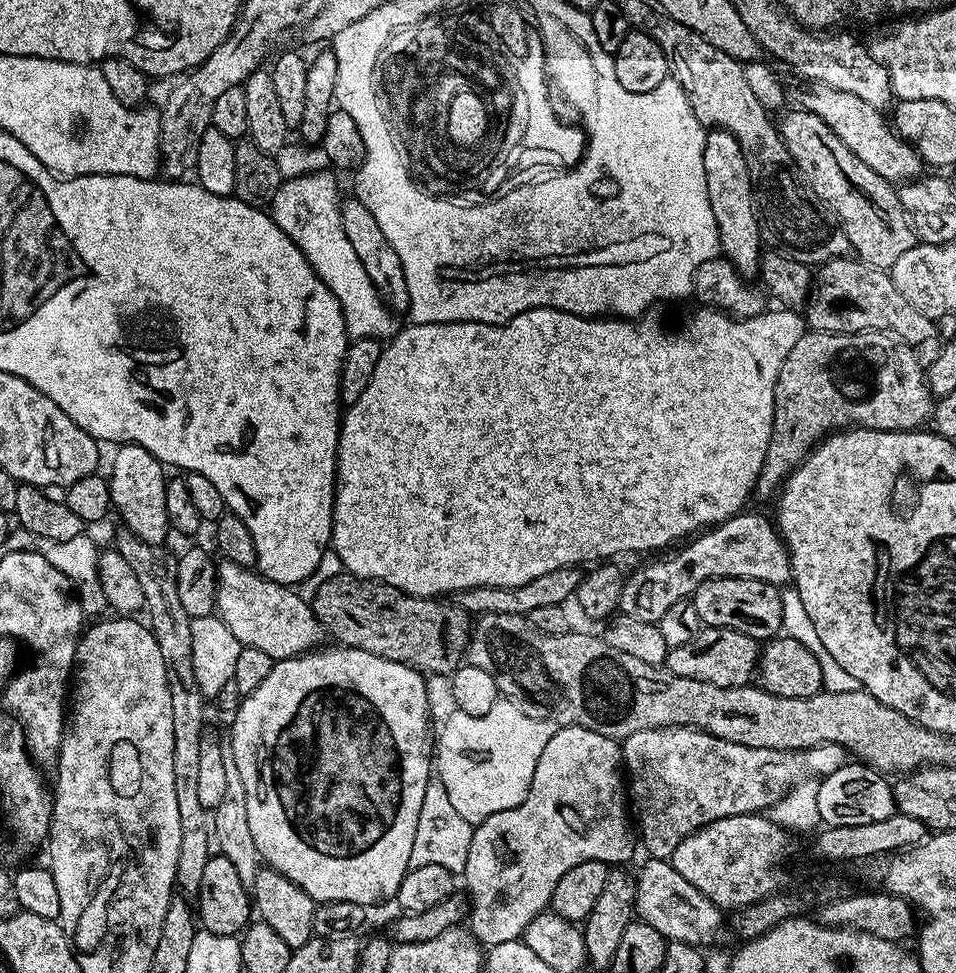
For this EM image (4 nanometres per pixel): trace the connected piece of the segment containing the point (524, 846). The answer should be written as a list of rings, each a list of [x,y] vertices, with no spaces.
[[[582,726],[557,727],[554,738],[550,738],[550,742],[546,742],[546,750],[542,750],[542,758],[538,758],[538,766],[534,766],[534,778],[524,801],[510,810],[490,814],[490,818],[473,827],[462,873],[464,884],[468,887],[466,896],[470,901],[467,927],[476,941],[488,948],[500,942],[519,940],[526,926],[530,926],[538,913],[551,905],[554,886],[558,886],[566,870],[578,866],[578,862],[591,860],[600,860],[609,866],[624,866],[629,863],[627,860],[635,848],[638,844],[626,803],[621,745],[606,734],[598,734]]]

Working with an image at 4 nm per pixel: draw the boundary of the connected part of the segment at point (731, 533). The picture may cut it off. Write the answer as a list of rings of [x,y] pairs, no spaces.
[[[741,511],[728,520],[722,521],[721,524],[693,535],[687,543],[680,546],[685,546],[685,548],[677,547],[672,550],[677,550],[677,552],[669,551],[664,554],[669,554],[669,556],[664,556],[661,560],[652,560],[649,564],[634,569],[633,572],[629,571],[624,582],[619,611],[630,618],[639,618],[642,622],[659,624],[666,610],[674,606],[674,602],[682,602],[691,598],[698,590],[698,586],[702,586],[702,582],[707,580],[729,576],[730,578],[754,578],[777,586],[787,585],[792,579],[792,557],[788,551],[788,545],[784,542],[784,537],[780,534],[779,527],[769,517],[768,521],[766,517],[748,511]]]

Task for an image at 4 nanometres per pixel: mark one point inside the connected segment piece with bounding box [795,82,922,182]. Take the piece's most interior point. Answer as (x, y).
(864, 128)

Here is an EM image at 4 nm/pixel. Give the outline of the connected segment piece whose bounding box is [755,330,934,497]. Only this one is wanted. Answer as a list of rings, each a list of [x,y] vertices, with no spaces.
[[[805,331],[798,342],[794,342],[794,350],[786,354],[786,362],[782,362],[782,370],[778,374],[776,383],[776,393],[774,394],[774,422],[772,423],[772,433],[770,434],[770,446],[766,450],[766,462],[758,474],[755,495],[775,497],[779,493],[783,483],[788,479],[789,474],[794,471],[799,464],[808,457],[809,452],[824,439],[825,436],[837,431],[863,426],[882,430],[883,432],[914,432],[923,429],[929,423],[934,407],[934,397],[928,388],[928,377],[925,365],[920,365],[920,360],[916,357],[917,349],[911,344],[907,344],[902,338],[898,338],[892,332],[813,332]]]

